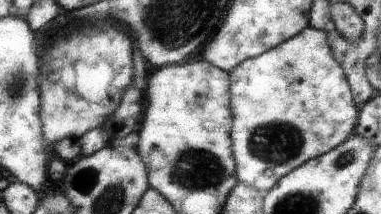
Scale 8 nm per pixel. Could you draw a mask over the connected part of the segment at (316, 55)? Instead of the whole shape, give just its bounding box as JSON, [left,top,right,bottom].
[229,27,360,194]

